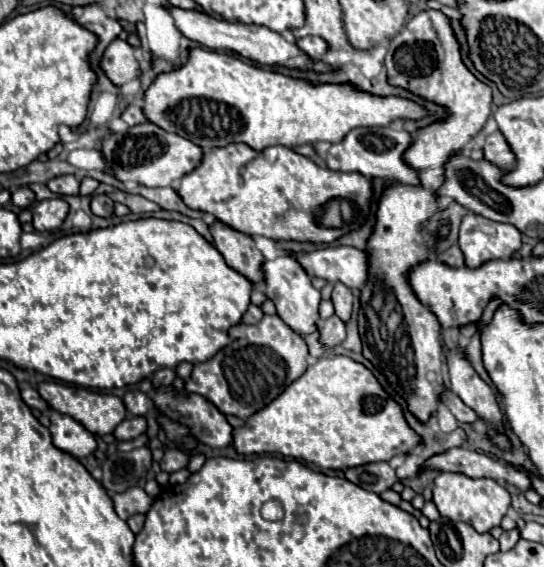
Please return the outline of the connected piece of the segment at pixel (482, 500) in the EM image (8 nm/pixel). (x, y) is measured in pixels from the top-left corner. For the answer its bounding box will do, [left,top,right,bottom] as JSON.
[434,472,510,532]

